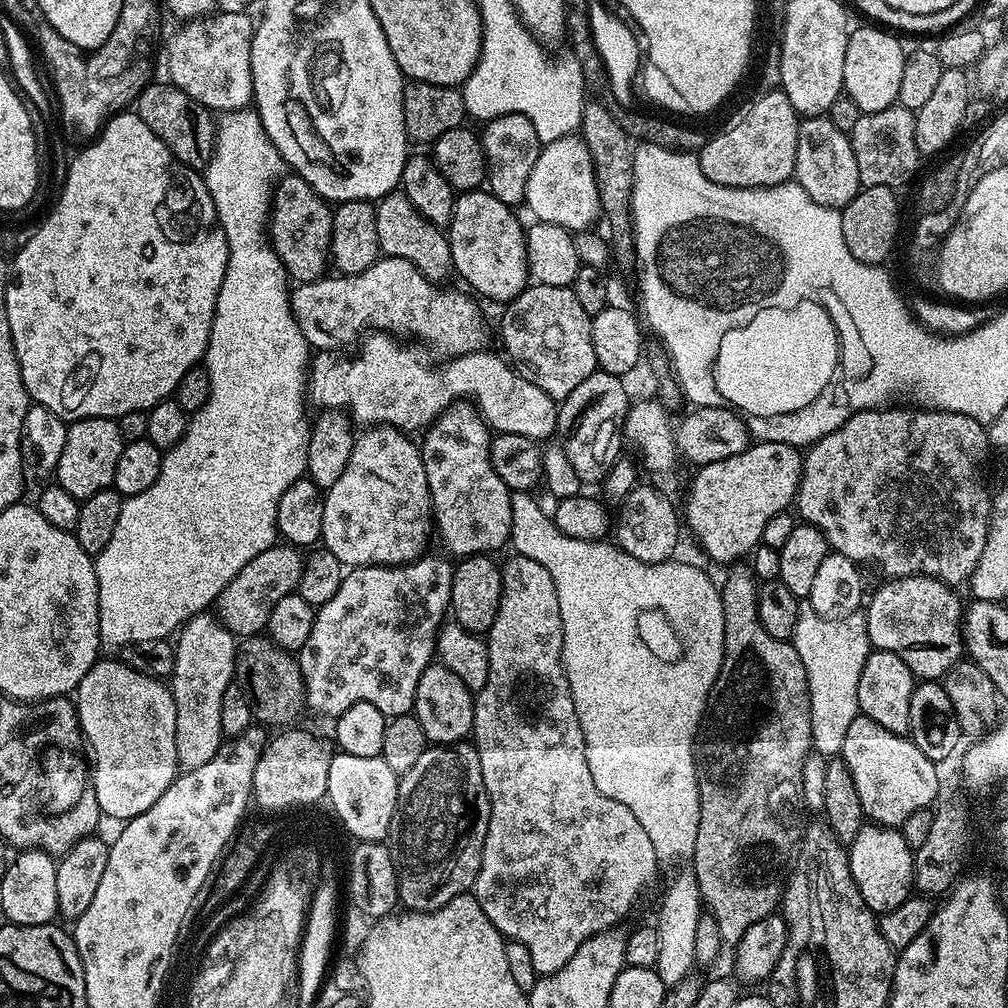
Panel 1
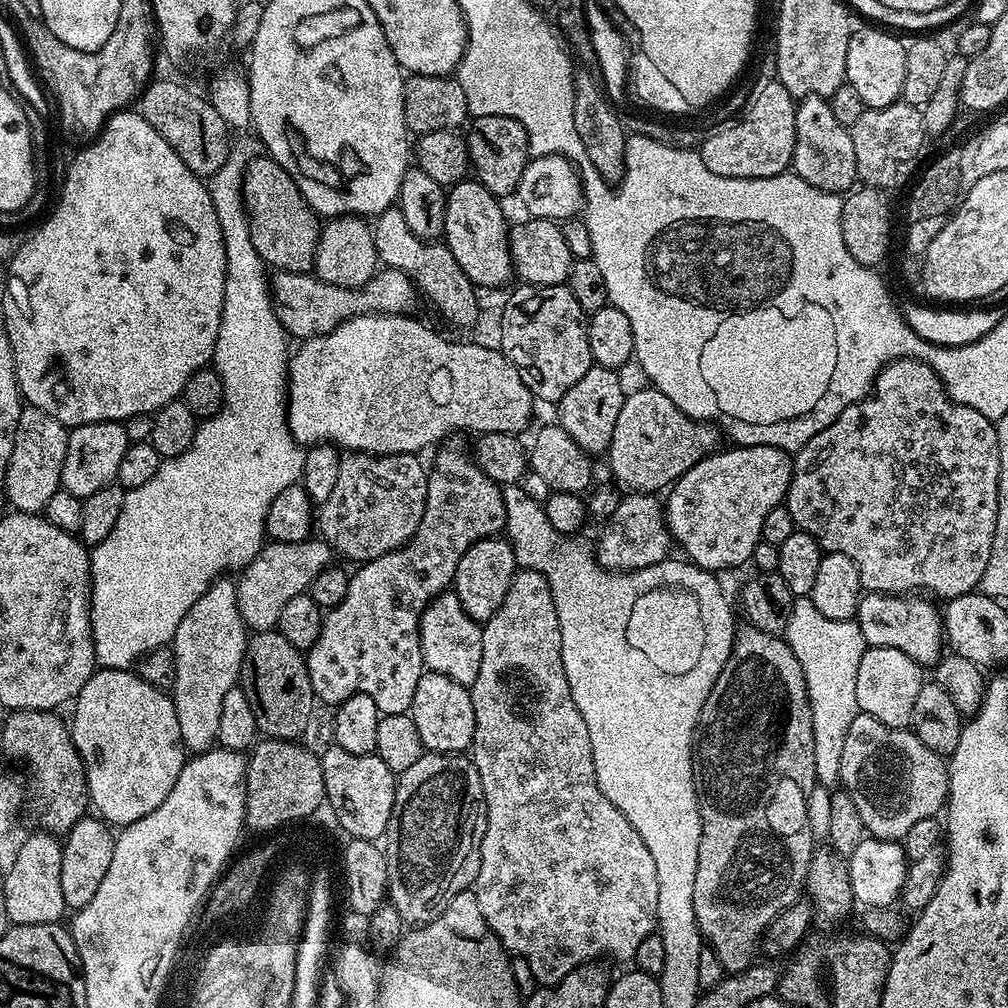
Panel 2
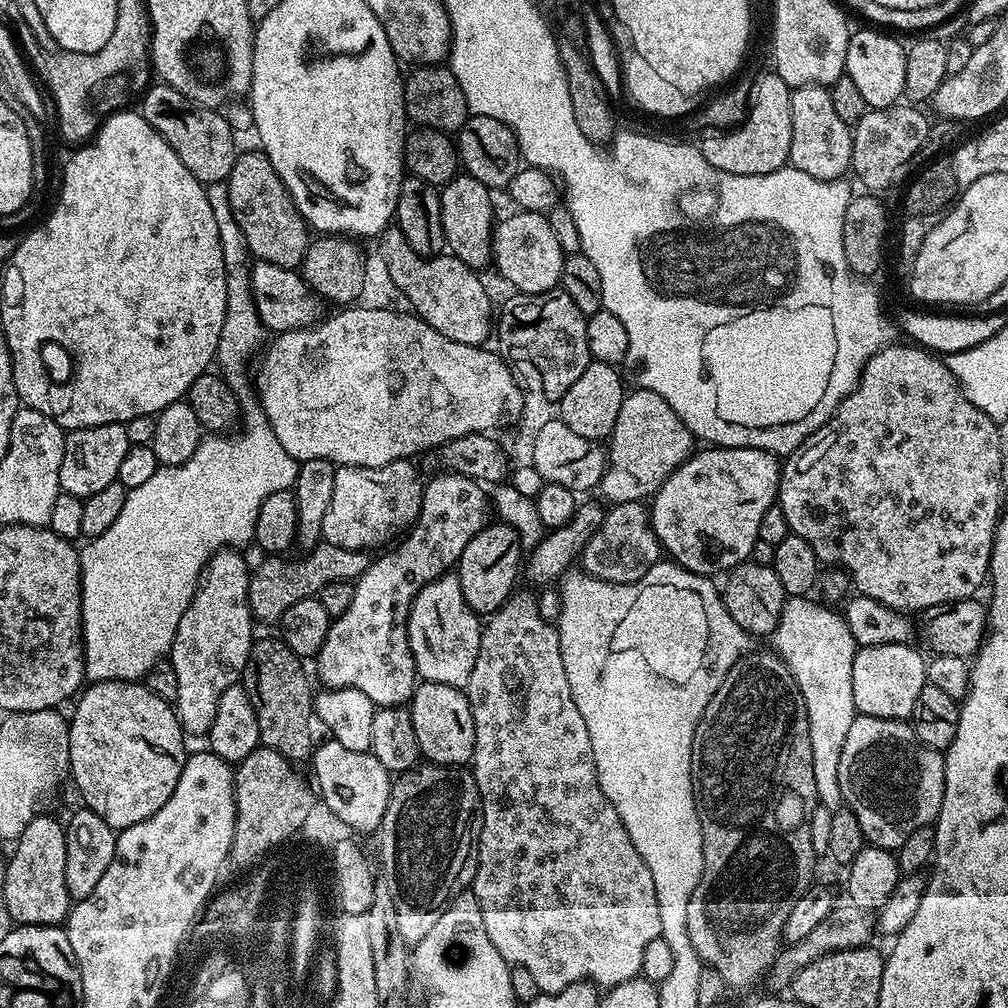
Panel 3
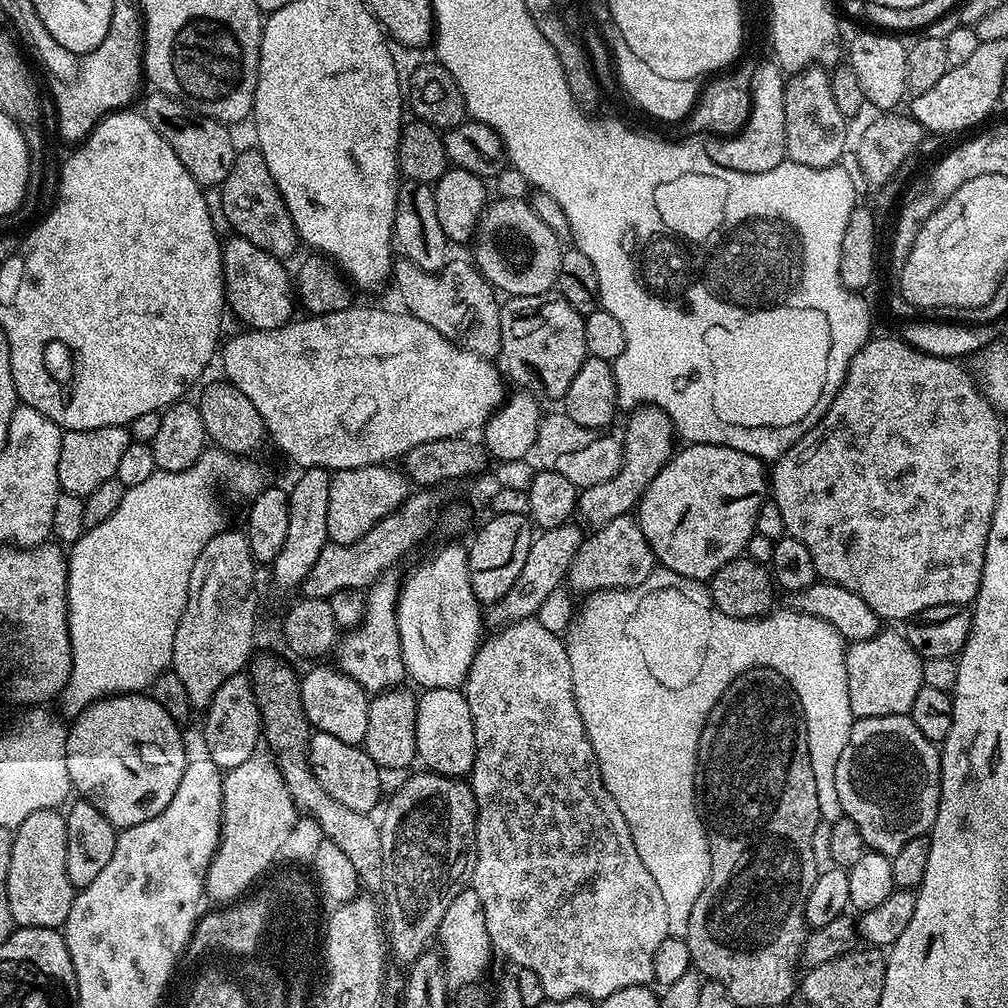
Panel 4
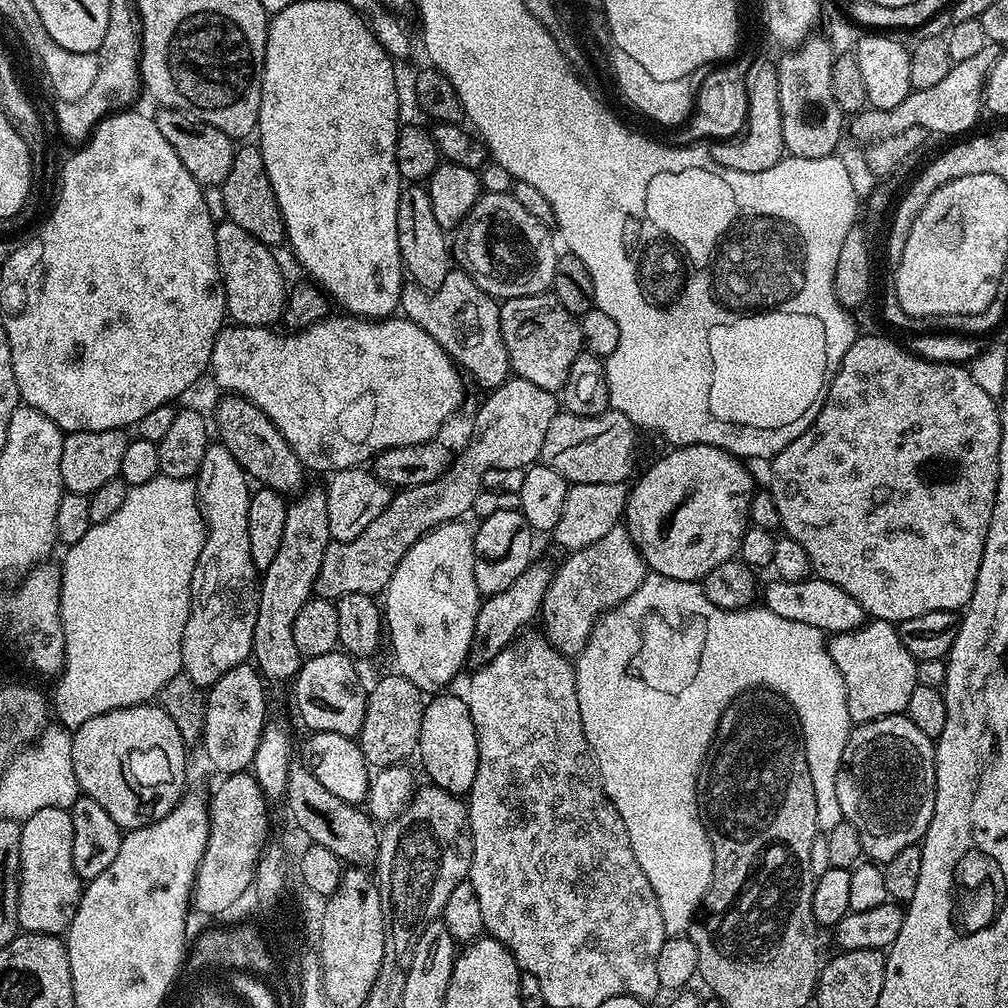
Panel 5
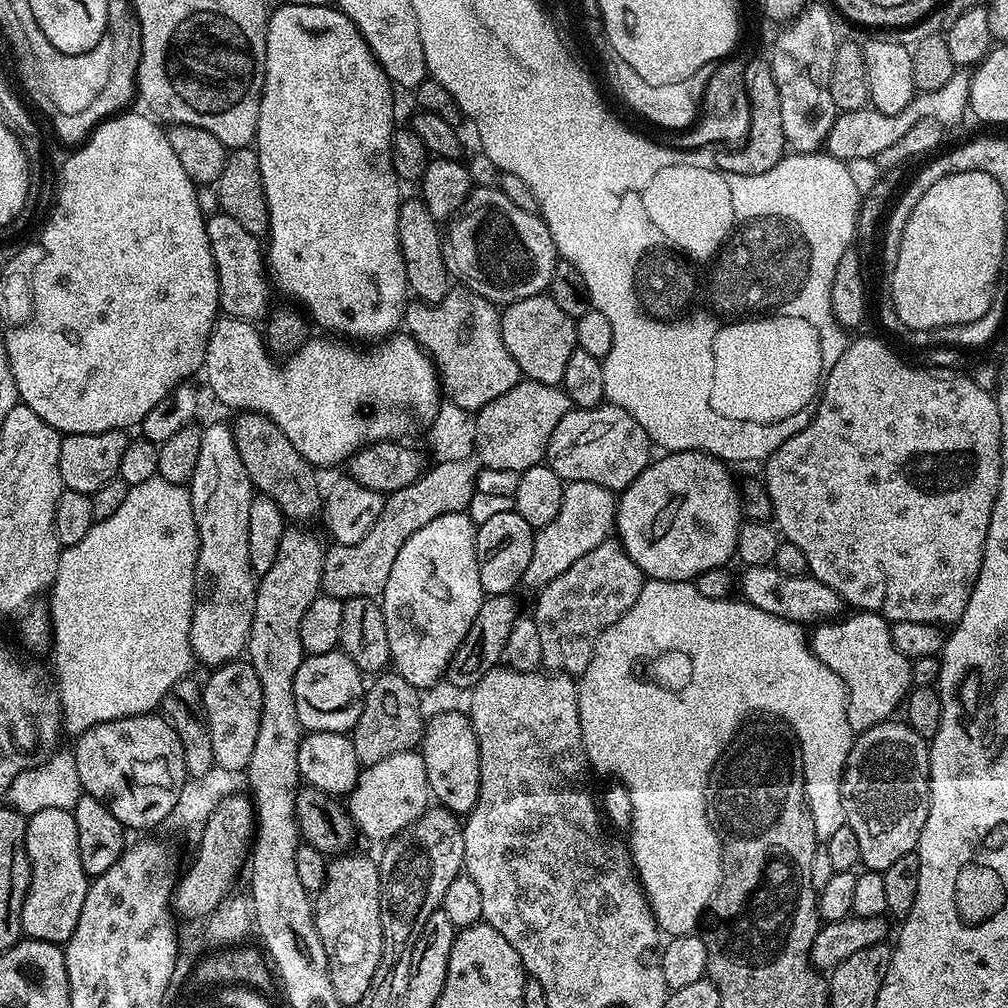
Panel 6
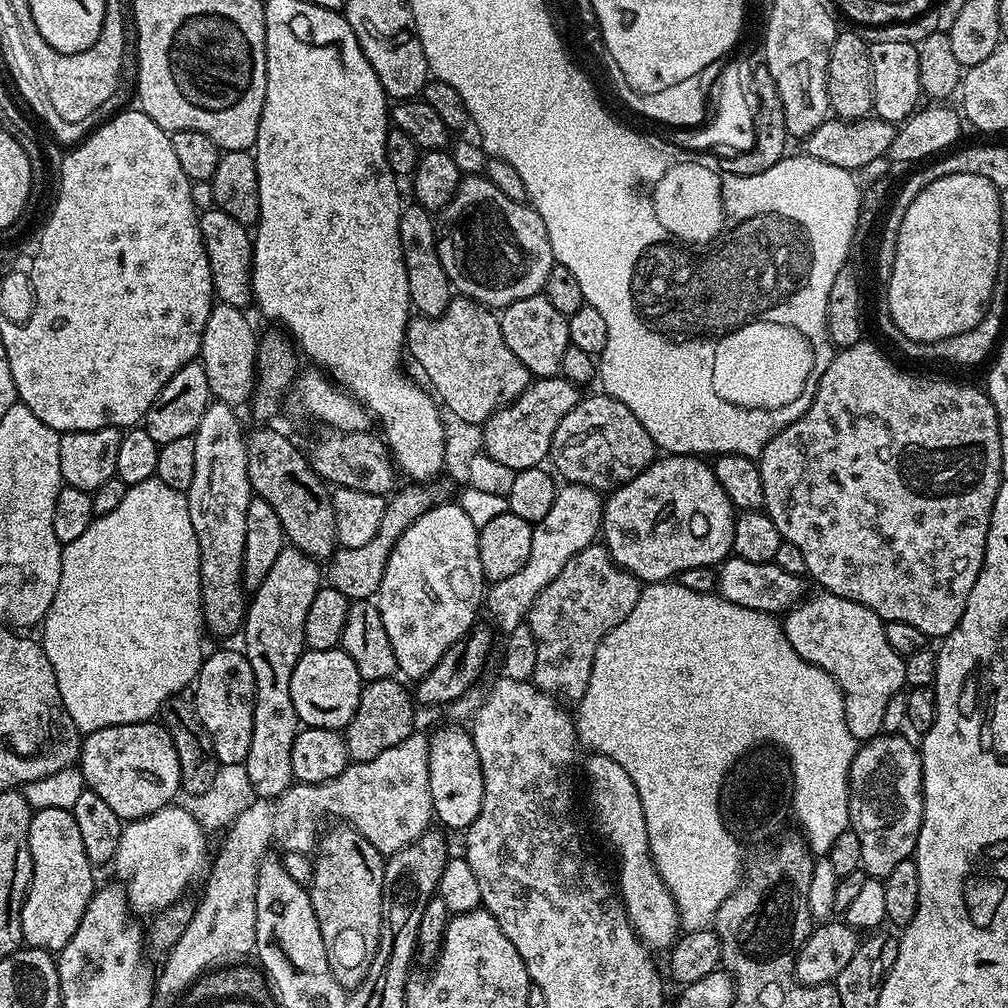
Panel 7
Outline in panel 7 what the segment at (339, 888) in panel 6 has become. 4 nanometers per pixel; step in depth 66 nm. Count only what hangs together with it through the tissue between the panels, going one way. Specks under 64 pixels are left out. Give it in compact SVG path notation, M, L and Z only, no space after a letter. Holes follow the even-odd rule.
M340 827L319 837L310 895L330 970L345 990L351 990L366 978L380 945L385 857L356 828Z

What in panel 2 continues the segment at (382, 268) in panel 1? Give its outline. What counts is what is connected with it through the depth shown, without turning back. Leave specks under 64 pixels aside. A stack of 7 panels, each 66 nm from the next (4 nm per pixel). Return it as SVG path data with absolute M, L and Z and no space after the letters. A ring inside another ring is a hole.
M393 268L381 271L364 288L339 288L322 282L315 274L303 272L276 272L270 280L270 291L278 322L282 322L289 337L300 336L301 341L321 332L337 328L343 320L362 316L365 312L408 314L413 311L418 293L415 284L405 272Z

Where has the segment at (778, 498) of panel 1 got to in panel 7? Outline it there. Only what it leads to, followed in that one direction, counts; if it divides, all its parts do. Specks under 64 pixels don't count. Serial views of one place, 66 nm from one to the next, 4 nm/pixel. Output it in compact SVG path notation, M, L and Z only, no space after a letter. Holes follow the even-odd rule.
M661 455L638 478L620 485L609 496L612 497L604 500L602 543L613 562L641 582L668 582L691 568L712 568L727 560L732 552L737 513L718 482L715 467L707 459Z

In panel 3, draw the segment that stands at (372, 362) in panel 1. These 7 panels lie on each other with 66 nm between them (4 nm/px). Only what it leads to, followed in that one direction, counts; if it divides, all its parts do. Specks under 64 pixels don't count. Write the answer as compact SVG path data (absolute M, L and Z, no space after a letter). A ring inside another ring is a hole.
M344 306L333 311L336 312L333 316L331 313L319 324L311 324L308 328L295 328L289 332L273 335L263 349L264 361L260 364L258 399L278 442L282 442L286 454L290 454L298 462L331 460L337 466L349 464L359 468L377 468L386 466L395 460L412 460L419 452L424 452L427 448L439 449L441 444L471 432L487 433L489 430L496 430L492 428L498 427L499 424L512 424L523 414L526 393L514 378L512 371L508 369L508 361L500 355L499 351L492 349L491 352L488 346L454 342L450 338L446 338L446 334L438 334L438 330L434 330L434 326L430 326L408 310L391 312L388 308L360 307Z

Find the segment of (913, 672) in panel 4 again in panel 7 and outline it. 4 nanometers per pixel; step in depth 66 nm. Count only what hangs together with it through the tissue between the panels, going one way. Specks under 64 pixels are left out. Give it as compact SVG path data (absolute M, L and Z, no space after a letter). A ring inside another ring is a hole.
M820 590L817 593L817 596L809 595L796 607L788 609L782 620L784 633L790 646L794 646L794 650L803 660L836 679L840 693L844 696L846 726L850 726L850 734L854 734L857 742L873 740L885 731L884 719L888 716L888 707L891 706L892 699L896 695L899 697L905 687L905 657L897 654L894 646L890 646L890 642L886 642L885 621L881 620L878 614L874 614L874 610L870 610L858 602L850 602L846 598L836 596L833 592Z

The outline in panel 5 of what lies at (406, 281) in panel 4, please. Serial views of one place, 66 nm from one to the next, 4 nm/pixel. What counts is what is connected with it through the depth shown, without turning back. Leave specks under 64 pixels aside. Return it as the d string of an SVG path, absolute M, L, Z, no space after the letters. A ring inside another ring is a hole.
M453 270L446 274L446 282L442 282L442 286L433 292L411 282L405 283L400 290L399 311L407 319L422 326L422 330L426 330L434 342L444 347L461 373L469 377L472 375L484 390L494 389L509 379L508 351L500 329L500 304L488 296L486 290L482 290L467 271Z

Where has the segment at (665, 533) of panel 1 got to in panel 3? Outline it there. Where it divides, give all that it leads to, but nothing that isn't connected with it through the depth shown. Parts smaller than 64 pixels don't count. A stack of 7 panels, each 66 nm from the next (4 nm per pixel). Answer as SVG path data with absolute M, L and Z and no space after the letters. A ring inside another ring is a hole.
M635 500L634 502L622 502L611 505L604 513L602 526L586 542L582 557L583 571L588 575L614 582L615 584L629 584L646 570L650 570L652 564L661 563L662 549L660 540L652 529L652 513L647 503Z

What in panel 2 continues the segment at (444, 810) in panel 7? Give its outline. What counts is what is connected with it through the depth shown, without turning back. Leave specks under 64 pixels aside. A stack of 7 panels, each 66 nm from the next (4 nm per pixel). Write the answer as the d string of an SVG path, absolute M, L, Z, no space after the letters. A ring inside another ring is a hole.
M425 670L418 678L410 715L427 751L464 754L471 749L476 729L472 693L465 685L454 682L454 678Z

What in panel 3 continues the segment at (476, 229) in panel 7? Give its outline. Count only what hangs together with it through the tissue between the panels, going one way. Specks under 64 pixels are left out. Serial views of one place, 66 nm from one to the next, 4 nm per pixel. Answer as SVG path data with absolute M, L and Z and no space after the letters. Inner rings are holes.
M523 210L513 211L513 216L508 216L504 221L495 225L492 234L492 260L494 268L500 271L500 276L508 284L513 284L517 293L529 292L538 294L548 292L557 287L562 274L562 266L566 253L562 246L558 246L558 238L554 238L554 230L550 230L550 222L543 212L525 212Z

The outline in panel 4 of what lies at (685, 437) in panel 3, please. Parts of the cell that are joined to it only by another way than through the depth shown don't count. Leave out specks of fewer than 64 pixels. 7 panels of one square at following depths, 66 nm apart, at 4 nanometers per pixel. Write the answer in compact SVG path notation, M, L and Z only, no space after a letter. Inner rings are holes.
M641 406L631 409L629 416L632 417L629 418L624 432L622 431L624 457L618 474L614 474L614 478L583 489L578 496L579 519L585 525L592 524L593 529L598 529L619 516L629 515L639 505L640 496L646 490L646 486L654 482L658 470L662 470L665 462L674 455L674 429L672 419L667 414L660 408Z

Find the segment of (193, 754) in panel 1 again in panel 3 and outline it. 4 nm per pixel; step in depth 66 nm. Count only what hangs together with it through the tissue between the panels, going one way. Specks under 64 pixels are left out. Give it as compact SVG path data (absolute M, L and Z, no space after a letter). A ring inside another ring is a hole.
M221 550L216 552L208 562L208 567L200 573L200 583L196 593L186 606L186 614L178 622L178 630L174 634L170 663L174 674L178 674L178 698L174 701L176 717L185 733L200 732L207 734L214 722L214 714L218 711L218 698L230 690L230 686L241 683L244 667L254 643L252 624L254 617L248 604L248 582L250 579L250 564L240 557L236 550Z

